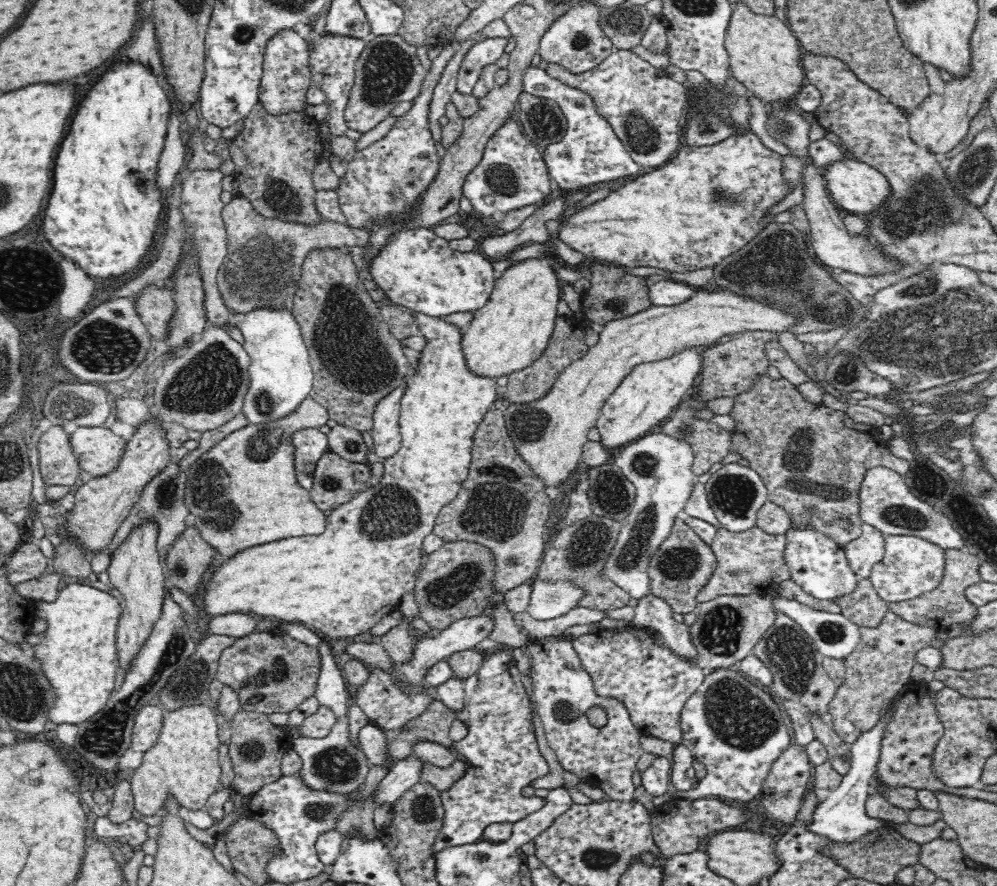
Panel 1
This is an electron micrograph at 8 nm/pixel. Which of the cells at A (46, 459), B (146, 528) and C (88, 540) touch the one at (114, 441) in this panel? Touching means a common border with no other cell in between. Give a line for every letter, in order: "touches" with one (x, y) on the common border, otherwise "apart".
A: touches (71, 452)
B: apart
C: touches (115, 464)

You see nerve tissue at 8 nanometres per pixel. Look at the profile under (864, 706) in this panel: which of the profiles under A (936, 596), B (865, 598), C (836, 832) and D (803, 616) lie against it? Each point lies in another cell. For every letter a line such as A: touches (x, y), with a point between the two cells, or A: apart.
A: touches (911, 621)
B: touches (877, 624)
C: touches (864, 731)
D: touches (857, 642)

